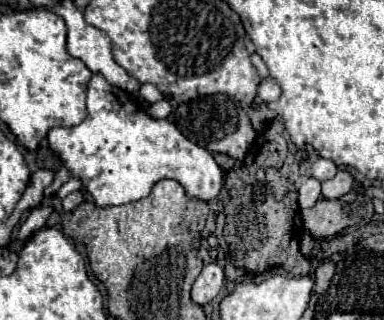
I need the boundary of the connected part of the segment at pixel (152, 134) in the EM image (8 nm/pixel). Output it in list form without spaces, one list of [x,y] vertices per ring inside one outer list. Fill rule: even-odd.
[[[93,75],[89,81],[87,117],[75,127],[51,129],[47,139],[49,139],[49,147],[63,159],[71,175],[83,179],[83,185],[97,201],[97,207],[111,207],[111,205],[125,205],[131,201],[139,201],[147,197],[151,193],[151,187],[161,179],[179,181],[191,199],[199,199],[205,203],[213,201],[223,187],[223,171],[219,169],[219,165],[215,163],[213,155],[207,149],[191,143],[167,119],[153,119],[145,111],[137,109],[123,93],[119,95],[103,79],[103,75]]]

